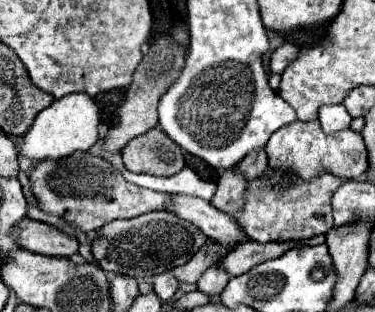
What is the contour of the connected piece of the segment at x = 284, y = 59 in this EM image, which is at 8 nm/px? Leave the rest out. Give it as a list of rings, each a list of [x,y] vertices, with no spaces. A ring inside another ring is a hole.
[[[285,43],[281,47],[277,47],[273,53],[271,53],[271,61],[269,61],[269,69],[271,73],[281,73],[285,71],[285,67],[297,57],[297,47],[291,45],[291,43]]]

